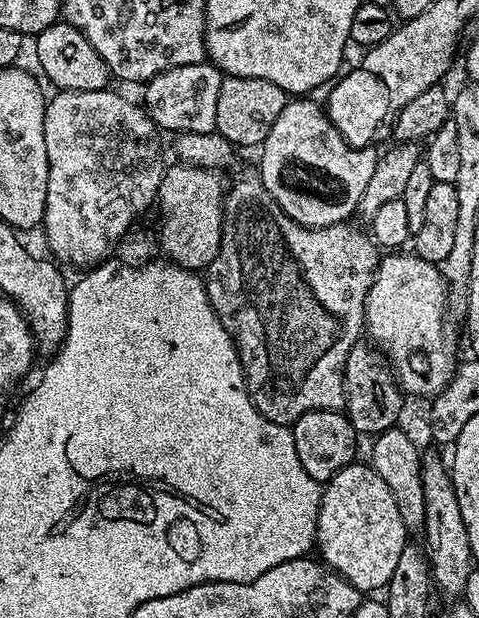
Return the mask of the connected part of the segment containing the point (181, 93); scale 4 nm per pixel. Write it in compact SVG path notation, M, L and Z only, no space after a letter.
M212 62L163 70L163 74L155 74L155 78L144 85L143 107L158 129L165 131L166 128L172 134L207 134L217 127L215 109L219 106L219 86L222 79L221 69Z

